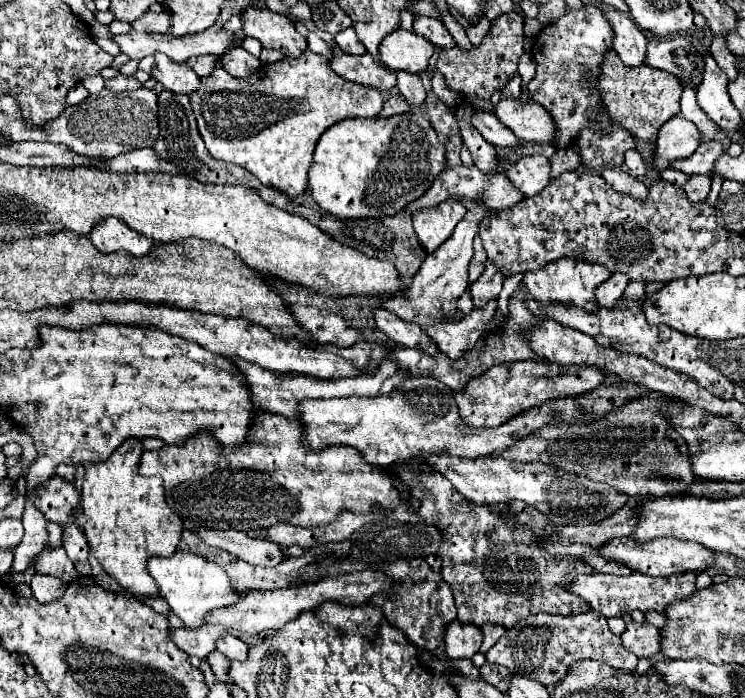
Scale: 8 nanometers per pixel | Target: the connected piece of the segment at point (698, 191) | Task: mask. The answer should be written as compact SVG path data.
M692 175L690 181L684 185L684 191L686 191L690 201L698 203L698 201L704 201L708 197L710 183L712 183L710 175Z

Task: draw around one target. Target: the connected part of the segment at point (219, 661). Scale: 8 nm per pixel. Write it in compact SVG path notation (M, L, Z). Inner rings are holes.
M212 651L206 659L208 659L208 663L210 663L214 675L216 675L220 681L228 681L230 661L224 657L222 653L218 653L218 651Z

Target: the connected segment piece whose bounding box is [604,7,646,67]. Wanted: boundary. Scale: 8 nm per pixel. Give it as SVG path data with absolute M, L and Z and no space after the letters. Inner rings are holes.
M604 7L604 15L614 29L612 49L620 55L622 63L626 63L630 67L642 65L644 53L646 53L646 37L638 29L638 25L626 13L614 11L612 7Z

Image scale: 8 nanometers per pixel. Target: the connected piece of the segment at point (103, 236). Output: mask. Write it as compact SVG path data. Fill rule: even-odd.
M104 219L102 223L98 223L90 233L90 241L102 253L114 253L124 249L130 255L142 257L154 249L154 243L150 239L138 235L120 219Z

